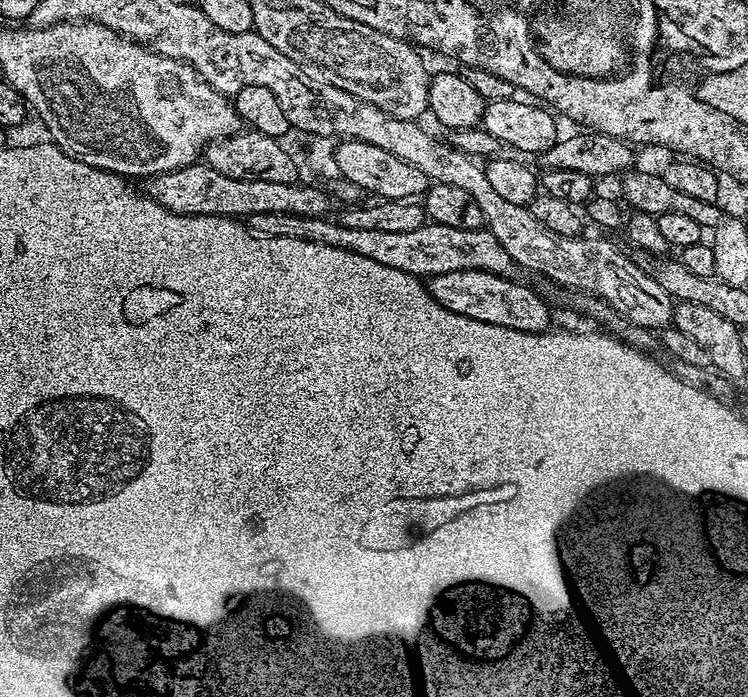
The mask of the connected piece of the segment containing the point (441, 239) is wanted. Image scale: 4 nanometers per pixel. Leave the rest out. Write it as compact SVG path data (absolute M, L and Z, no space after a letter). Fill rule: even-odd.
M252 214L244 218L244 223L253 235L298 238L301 243L334 246L340 251L361 254L364 260L378 262L380 267L402 270L404 275L427 278L455 270L478 269L515 279L520 272L518 265L503 250L498 238L485 227L463 230L443 226L442 223L425 222L422 227L410 230L409 233L384 233L342 227L339 221L330 218L306 218L290 214Z

